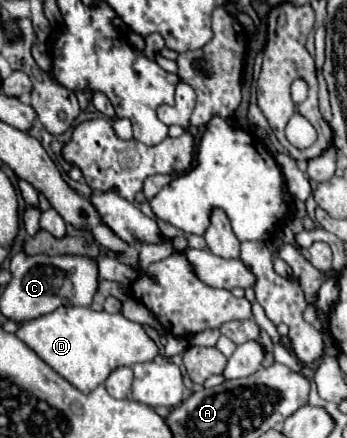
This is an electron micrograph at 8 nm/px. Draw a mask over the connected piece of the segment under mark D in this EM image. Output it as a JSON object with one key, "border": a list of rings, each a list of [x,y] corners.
{"border":[[[58,307],[48,315],[24,321],[16,337],[82,393],[94,391],[118,367],[132,367],[134,363],[158,357],[158,347],[142,325],[128,321],[122,313],[110,315],[106,311],[92,311],[90,307]]]}

